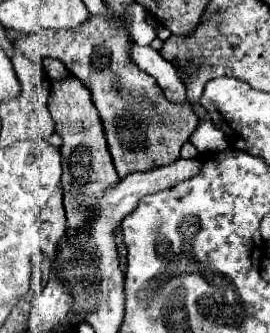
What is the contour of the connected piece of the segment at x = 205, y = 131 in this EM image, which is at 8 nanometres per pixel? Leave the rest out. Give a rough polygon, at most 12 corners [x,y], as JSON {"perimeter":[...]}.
{"perimeter":[[192,105],[200,127],[190,137],[198,153],[228,149],[226,135],[214,127],[202,105]]}

